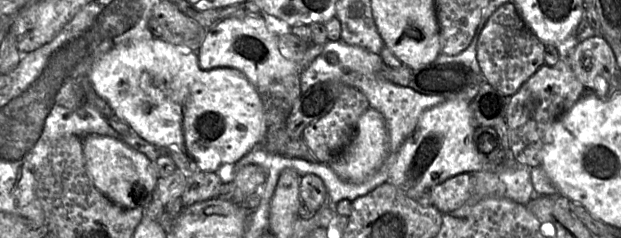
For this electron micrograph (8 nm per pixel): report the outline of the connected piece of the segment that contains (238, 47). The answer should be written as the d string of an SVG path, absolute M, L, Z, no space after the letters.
M264 17L229 18L208 29L206 37L197 51L202 70L232 68L241 72L258 89L292 74L300 74L310 64L303 65L285 58L279 51L280 35L273 32Z

